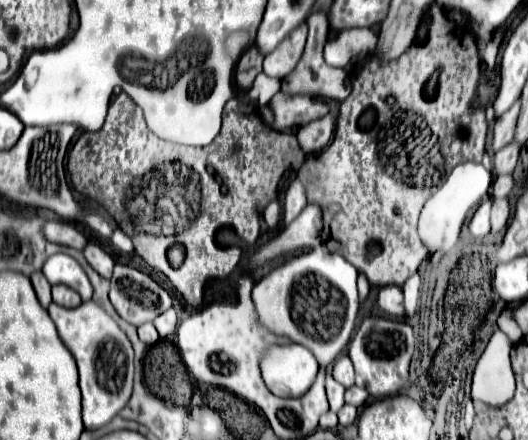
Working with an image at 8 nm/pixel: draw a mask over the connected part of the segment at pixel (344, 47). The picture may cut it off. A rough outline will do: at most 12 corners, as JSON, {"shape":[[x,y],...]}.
{"shape":[[345,29],[325,45],[325,61],[345,67],[377,47],[373,29]]}

